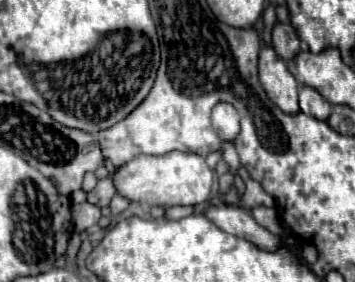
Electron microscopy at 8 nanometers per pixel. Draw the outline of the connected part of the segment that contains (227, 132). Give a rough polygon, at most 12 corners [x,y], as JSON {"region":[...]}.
{"region":[[230,103],[212,109],[212,127],[222,141],[240,131],[240,115]]}

